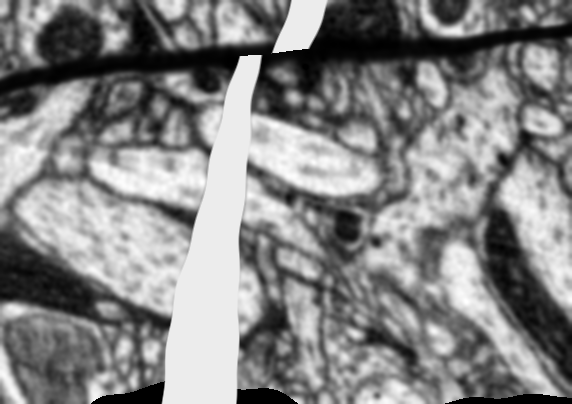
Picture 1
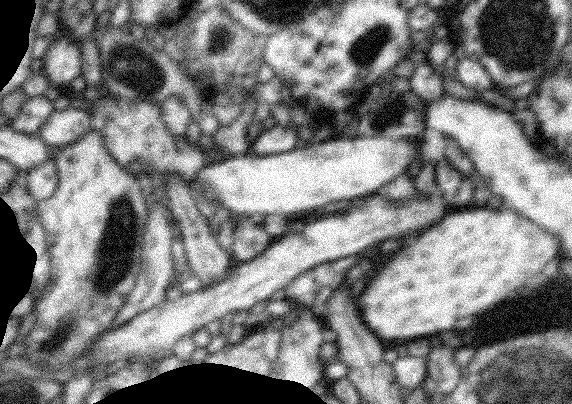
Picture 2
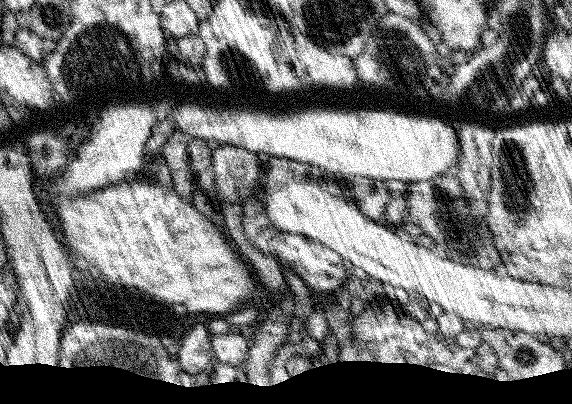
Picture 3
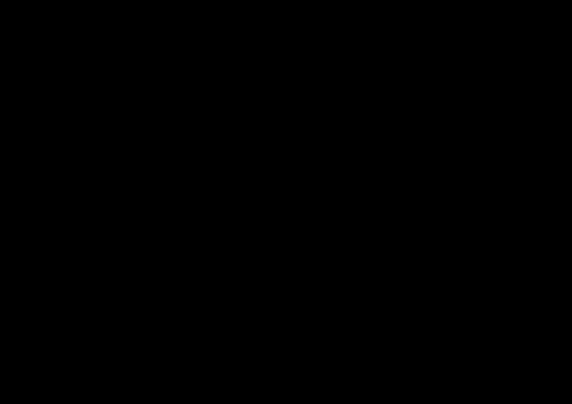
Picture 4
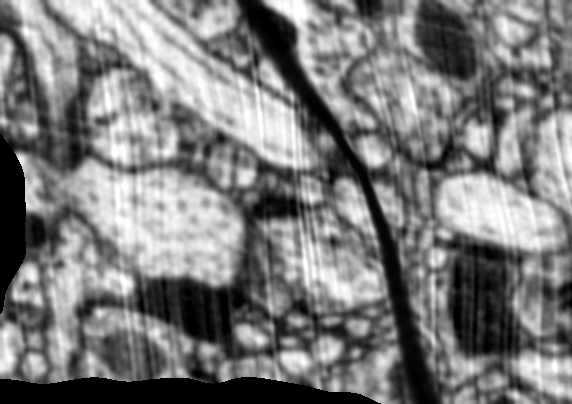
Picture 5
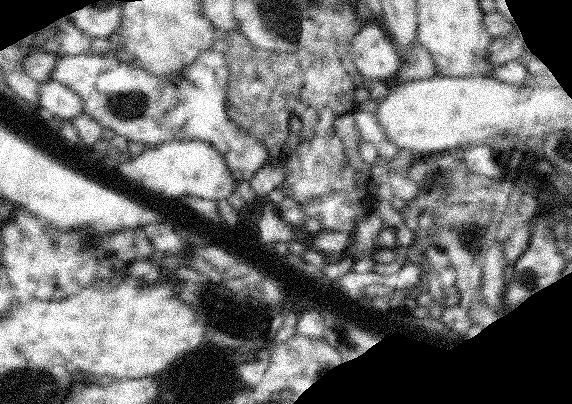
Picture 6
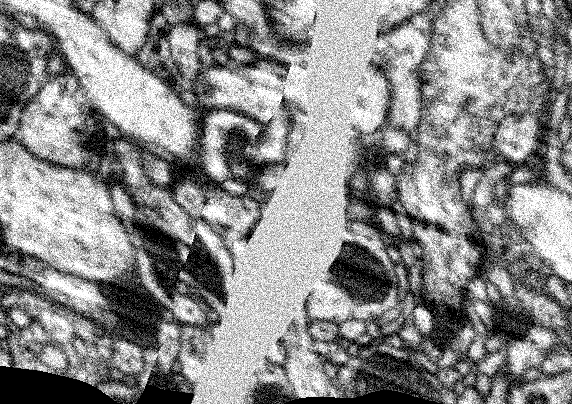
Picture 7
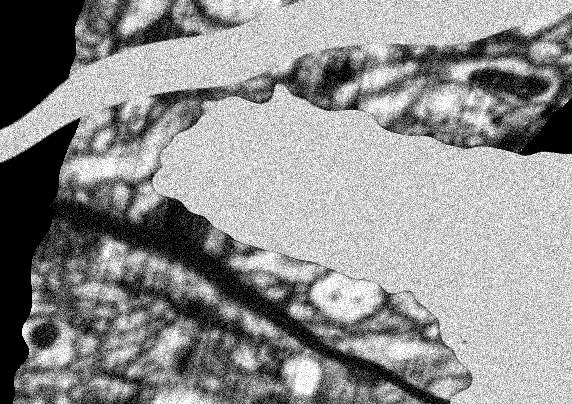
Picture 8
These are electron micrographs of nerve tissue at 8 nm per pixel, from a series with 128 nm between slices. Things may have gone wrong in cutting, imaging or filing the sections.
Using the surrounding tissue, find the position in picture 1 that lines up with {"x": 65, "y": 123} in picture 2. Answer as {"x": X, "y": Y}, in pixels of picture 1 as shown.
{"x": 547, "y": 118}

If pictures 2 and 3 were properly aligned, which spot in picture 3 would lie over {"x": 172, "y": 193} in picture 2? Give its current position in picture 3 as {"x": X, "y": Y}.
{"x": 454, "y": 148}

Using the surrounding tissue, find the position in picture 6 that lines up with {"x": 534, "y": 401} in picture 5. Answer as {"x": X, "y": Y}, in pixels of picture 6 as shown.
{"x": 556, "y": 254}

